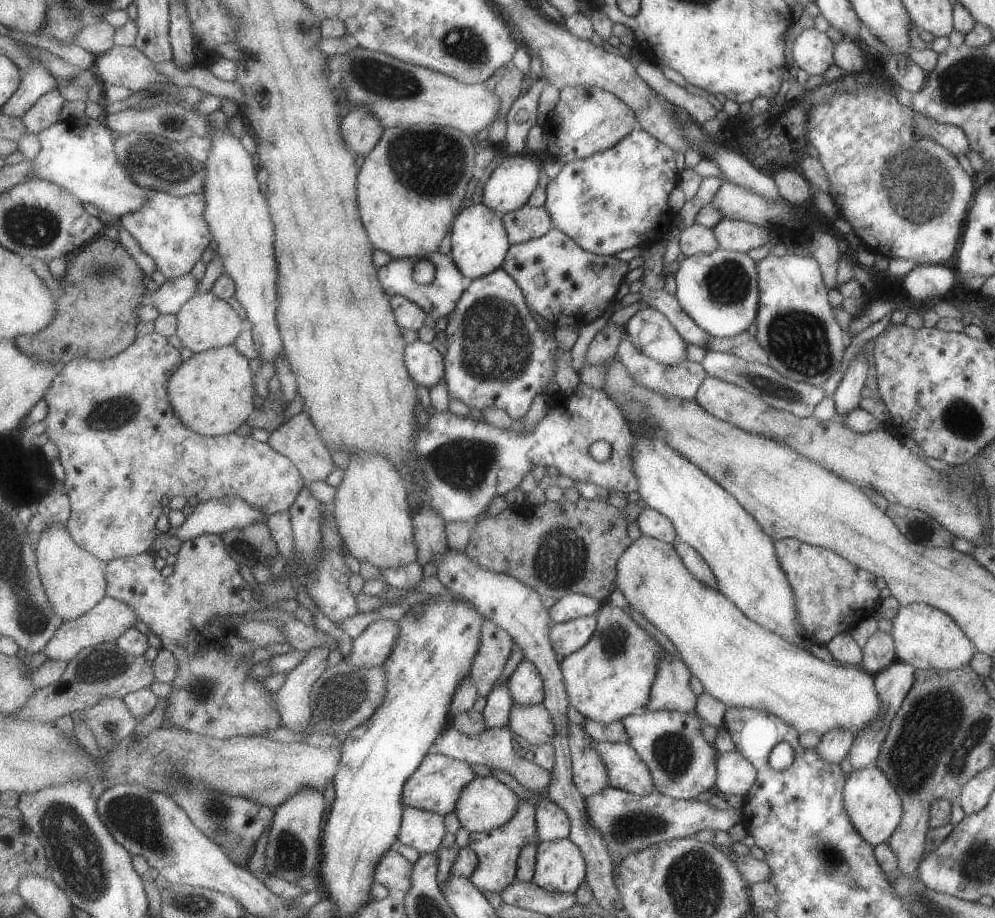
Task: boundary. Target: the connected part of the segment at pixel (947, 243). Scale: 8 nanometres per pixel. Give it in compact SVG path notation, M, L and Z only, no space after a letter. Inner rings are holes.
M858 87L855 91L836 93L830 101L824 101L814 105L809 113L807 121L807 140L814 145L820 155L820 163L824 168L828 183L830 184L827 193L832 197L841 217L852 225L852 231L860 238L861 243L874 254L880 254L889 259L900 258L914 261L920 264L939 264L946 262L954 256L956 248L959 246L962 233L962 220L967 218L967 213L973 204L978 183L975 177L970 176L962 166L960 166L956 156L952 155L946 148L929 137L918 137L913 132L914 112L903 106L893 93L882 87Z

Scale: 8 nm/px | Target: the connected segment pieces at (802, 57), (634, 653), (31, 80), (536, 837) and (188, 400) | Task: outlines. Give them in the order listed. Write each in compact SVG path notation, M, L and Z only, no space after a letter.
M815 27L796 36L792 46L794 63L808 75L824 74L834 64L834 44L824 32Z
M604 603L596 616L597 631L593 639L585 648L566 657L561 666L571 706L586 719L611 724L646 711L658 662L669 649L658 645L626 608Z
M35 63L30 69L22 71L24 80L15 96L4 104L1 112L8 116L23 118L46 94L60 88L57 77L42 63Z
M522 800L520 809L515 820L512 820L506 827L496 831L472 833L470 846L481 859L478 871L471 880L482 891L502 893L511 885L517 883L519 879L519 864L525 847L531 843L540 843L540 833L538 827L538 806L534 806L528 800Z
M231 345L196 353L170 380L169 396L177 416L198 435L218 437L236 433L242 424L248 424L257 410L256 362L238 349Z

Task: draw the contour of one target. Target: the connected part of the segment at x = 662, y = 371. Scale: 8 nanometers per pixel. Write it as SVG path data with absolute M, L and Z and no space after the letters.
M624 333L621 342L617 347L617 360L628 369L633 382L644 389L661 393L661 396L670 399L679 399L680 401L690 401L696 399L698 390L703 381L709 376L704 368L698 362L690 362L683 359L679 364L666 365L657 362L655 359L643 354L640 349L636 348L628 334Z

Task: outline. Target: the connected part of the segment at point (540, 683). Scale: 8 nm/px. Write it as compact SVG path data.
M523 660L511 678L511 690L517 705L534 707L547 700L545 678L531 661Z

